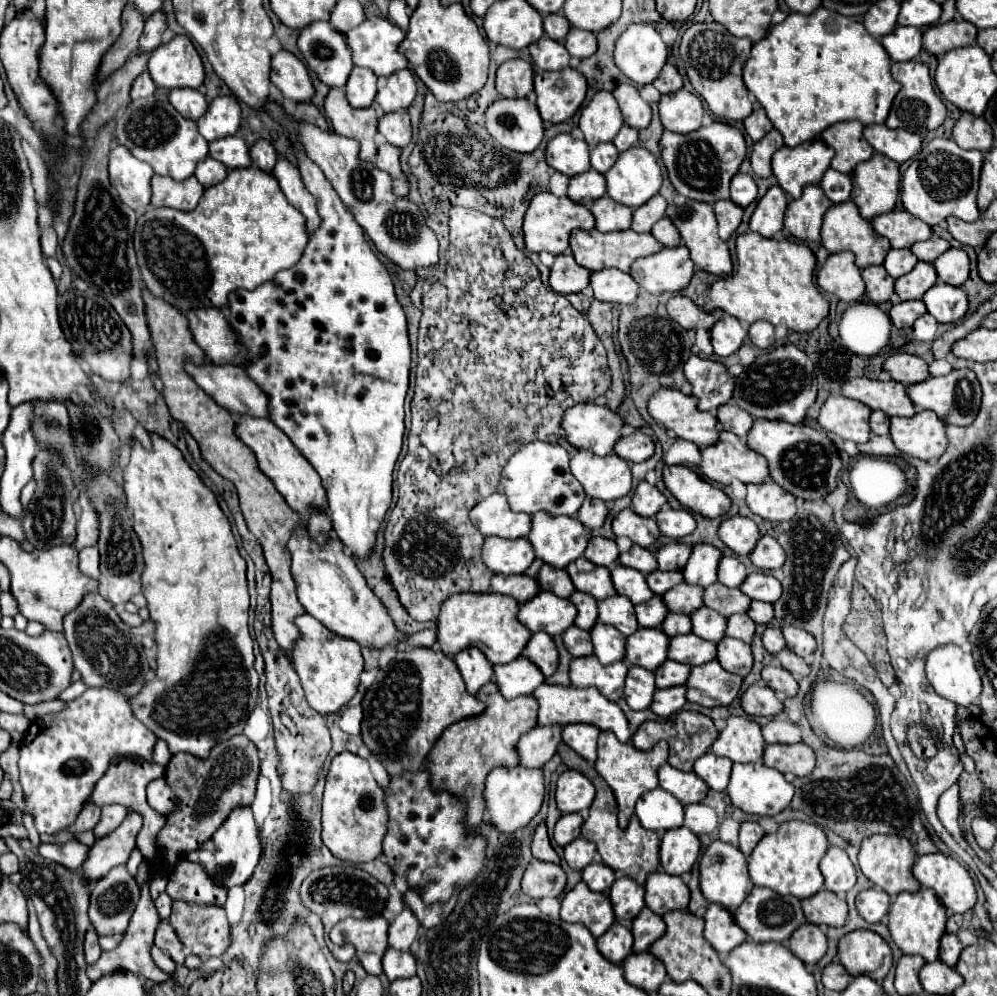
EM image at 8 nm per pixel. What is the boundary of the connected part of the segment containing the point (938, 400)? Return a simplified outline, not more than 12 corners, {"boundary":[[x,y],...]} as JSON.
{"boundary":[[973,370],[907,386],[917,410],[969,426],[981,406]]}

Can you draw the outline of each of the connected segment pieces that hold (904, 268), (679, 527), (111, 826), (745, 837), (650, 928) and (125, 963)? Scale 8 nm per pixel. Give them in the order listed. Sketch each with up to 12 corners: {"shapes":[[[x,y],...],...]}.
{"shapes":[[[889,250],[885,262],[893,278],[911,272],[917,258],[911,250]],[[689,510],[657,512],[657,526],[669,538],[695,530]],[[103,806],[95,838],[113,832],[125,818],[125,806]],[[757,822],[739,828],[739,850],[749,856],[765,830]],[[643,908],[633,920],[633,950],[647,952],[665,932],[661,916]],[[149,884],[115,950],[87,968],[91,980],[129,970],[165,980],[151,958],[159,924]]]}

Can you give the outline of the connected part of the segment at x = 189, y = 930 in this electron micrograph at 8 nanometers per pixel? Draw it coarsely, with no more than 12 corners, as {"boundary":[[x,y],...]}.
{"boundary":[[173,900],[169,922],[199,958],[229,946],[223,906]]}

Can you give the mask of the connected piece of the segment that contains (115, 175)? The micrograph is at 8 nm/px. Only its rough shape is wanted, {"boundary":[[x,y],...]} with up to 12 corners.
{"boundary":[[125,146],[109,154],[109,180],[123,204],[149,206],[153,168]]}

